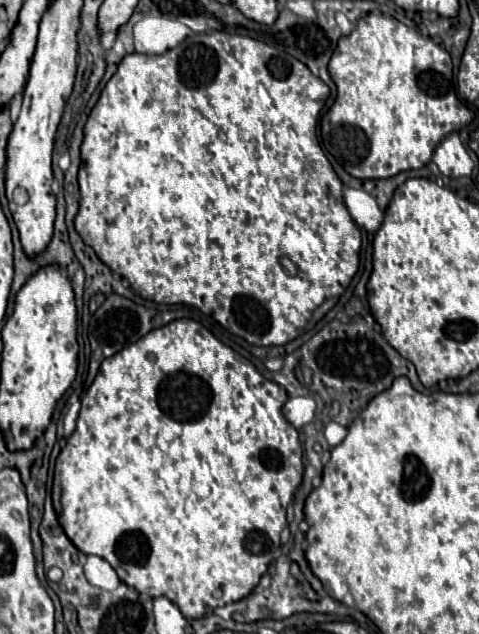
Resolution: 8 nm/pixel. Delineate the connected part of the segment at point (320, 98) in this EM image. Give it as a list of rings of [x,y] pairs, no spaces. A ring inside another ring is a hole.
[[[223,31],[197,33],[163,55],[125,55],[117,73],[101,91],[101,97],[91,109],[83,129],[85,135],[81,143],[79,167],[81,197],[79,211],[75,215],[77,233],[89,247],[93,247],[97,257],[111,271],[127,279],[133,291],[143,299],[167,305],[181,303],[197,307],[201,313],[211,315],[229,333],[245,339],[251,345],[285,345],[293,341],[295,337],[313,329],[315,323],[335,307],[341,293],[347,289],[359,269],[361,233],[343,205],[343,183],[319,147],[315,133],[319,111],[323,109],[327,97],[329,87],[315,77],[307,65],[275,47],[243,35],[229,35]],[[279,257],[289,257],[297,265],[297,275],[287,275],[279,263]]]

